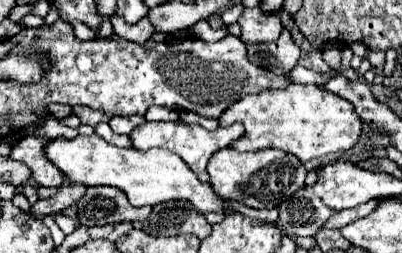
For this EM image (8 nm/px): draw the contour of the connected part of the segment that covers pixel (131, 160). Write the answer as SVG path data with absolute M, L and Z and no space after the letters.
M92 134L92 136L76 136L72 140L58 136L58 138L54 138L54 140L44 144L44 154L58 170L62 170L74 182L82 182L84 186L102 186L102 184L106 184L106 186L120 188L128 196L132 206L146 206L146 204L154 206L154 204L168 202L168 200L188 200L202 214L224 212L224 200L218 198L216 192L212 196L210 184L208 182L200 182L196 178L196 174L186 166L186 162L178 154L162 150L162 148L154 148L154 150L148 150L148 152L138 150L138 148L118 148L118 146L112 146L112 144L104 142L98 134Z

